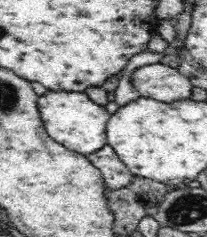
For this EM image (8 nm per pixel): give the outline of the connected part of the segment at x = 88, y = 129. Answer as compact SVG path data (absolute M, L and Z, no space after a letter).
M47 90L46 94L38 96L38 113L43 126L55 142L63 143L73 151L85 155L101 150L107 143L106 126L111 116L105 107L94 104L85 91L77 90Z

